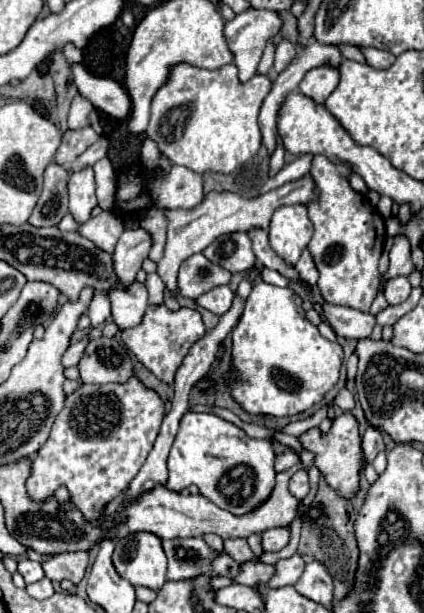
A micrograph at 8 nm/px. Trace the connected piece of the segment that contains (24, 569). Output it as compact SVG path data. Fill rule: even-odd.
M29 558L19 560L19 574L25 578L25 582L27 582L27 584L31 584L31 582L37 582L37 580L45 578L45 574L43 574L43 566L41 566L39 562L29 560Z

